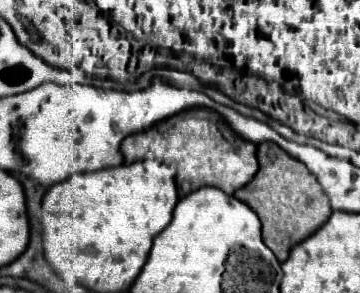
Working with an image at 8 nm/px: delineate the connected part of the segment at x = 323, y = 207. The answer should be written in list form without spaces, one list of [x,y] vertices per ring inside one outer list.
[[[259,144],[257,160],[259,172],[247,186],[239,188],[235,196],[259,216],[263,228],[263,242],[271,248],[271,252],[275,252],[279,262],[285,262],[289,250],[305,240],[309,234],[313,234],[329,218],[329,200],[317,184],[317,178],[299,160],[285,154],[277,144]]]

